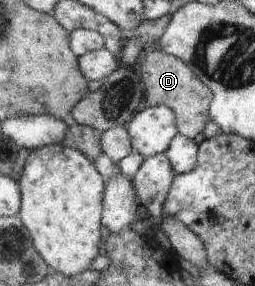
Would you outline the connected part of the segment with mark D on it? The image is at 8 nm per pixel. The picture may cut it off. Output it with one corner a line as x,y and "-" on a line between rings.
157,46
147,48
144,60
139,66
144,82
147,83
146,106
171,107
175,111
178,132
191,139
198,136
204,130
204,122
208,122
210,100
214,100
210,88
182,59
165,53

